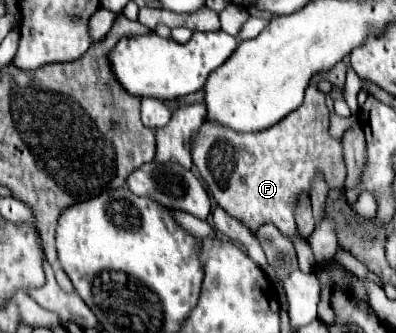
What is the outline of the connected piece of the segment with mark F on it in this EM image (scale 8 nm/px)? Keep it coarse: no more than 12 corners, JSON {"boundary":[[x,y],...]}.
{"boundary":[[326,96],[268,130],[204,122],[192,160],[216,204],[252,232],[296,236],[294,200],[318,170],[346,178]]}

